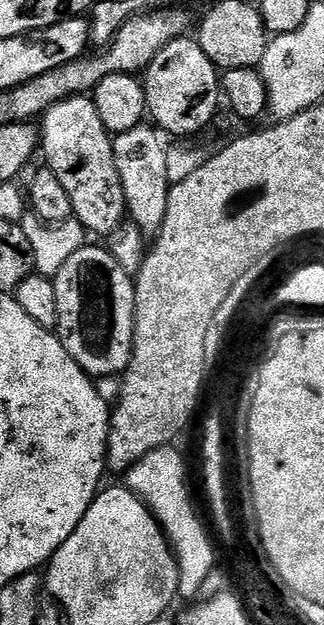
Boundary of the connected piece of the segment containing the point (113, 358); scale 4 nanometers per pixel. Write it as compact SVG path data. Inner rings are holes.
M85 246L67 260L54 277L58 290L55 331L62 346L93 378L119 377L132 361L136 325L136 286L107 247Z

